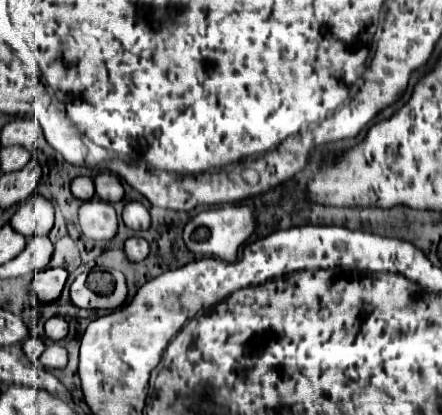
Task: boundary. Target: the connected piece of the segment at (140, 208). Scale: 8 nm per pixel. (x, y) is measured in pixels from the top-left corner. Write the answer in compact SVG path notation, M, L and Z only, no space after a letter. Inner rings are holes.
M128 201L124 205L122 219L130 229L136 229L136 231L150 227L150 213L140 201Z

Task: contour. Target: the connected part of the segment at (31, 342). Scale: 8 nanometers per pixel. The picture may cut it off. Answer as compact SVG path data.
M30 337L24 341L24 353L28 355L28 359L34 363L34 365L40 365L40 355L44 351L44 341L38 339L38 337Z

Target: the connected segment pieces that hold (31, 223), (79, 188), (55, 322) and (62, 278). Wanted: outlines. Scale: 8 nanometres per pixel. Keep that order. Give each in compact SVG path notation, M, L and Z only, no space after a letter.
M40 193L30 195L24 203L20 203L18 211L12 215L10 225L26 235L28 239L32 235L48 235L54 225L54 205L50 199L46 199Z
M76 177L72 181L72 193L74 197L86 201L86 199L92 199L94 197L94 183L90 177Z
M52 317L50 321L46 321L46 337L60 341L68 335L68 323L62 317Z
M58 267L58 269L44 269L34 273L30 289L38 295L40 301L56 301L64 289L64 283L68 279L68 271Z

